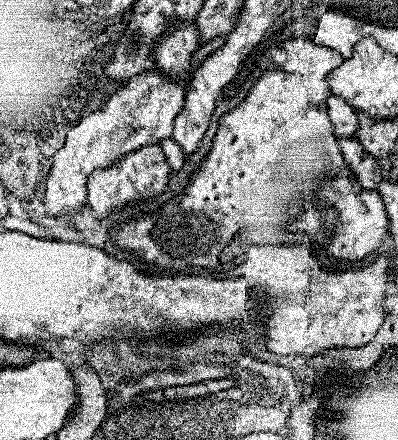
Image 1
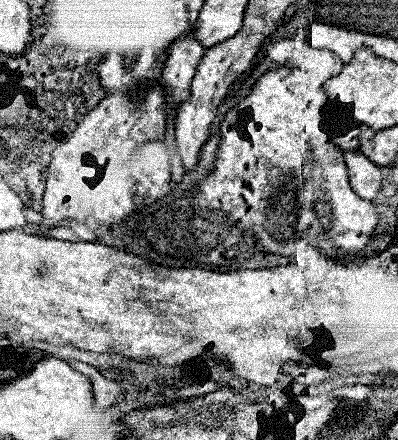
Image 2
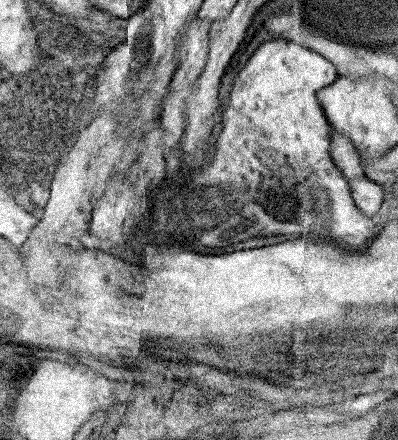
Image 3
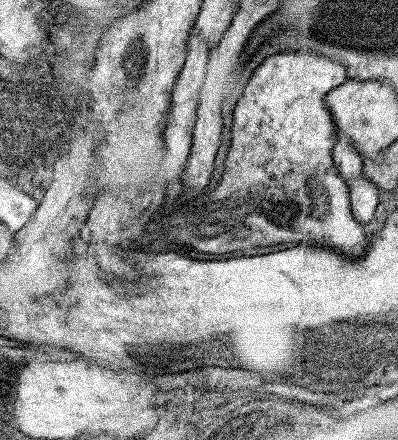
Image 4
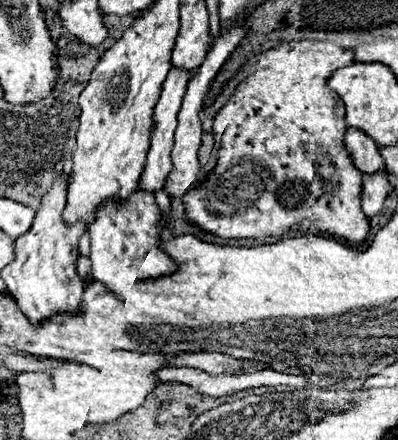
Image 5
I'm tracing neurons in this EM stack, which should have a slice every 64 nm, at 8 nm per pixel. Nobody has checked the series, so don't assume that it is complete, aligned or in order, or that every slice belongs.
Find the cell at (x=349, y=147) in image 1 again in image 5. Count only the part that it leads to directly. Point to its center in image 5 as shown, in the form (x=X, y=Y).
(x=376, y=187)

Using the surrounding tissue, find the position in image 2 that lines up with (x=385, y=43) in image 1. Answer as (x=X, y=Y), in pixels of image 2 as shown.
(x=382, y=47)

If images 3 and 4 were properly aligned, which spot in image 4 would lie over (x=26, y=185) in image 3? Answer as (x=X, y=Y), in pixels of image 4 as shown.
(x=29, y=160)

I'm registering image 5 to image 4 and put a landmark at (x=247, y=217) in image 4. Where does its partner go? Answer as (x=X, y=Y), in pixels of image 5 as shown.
(x=253, y=194)

